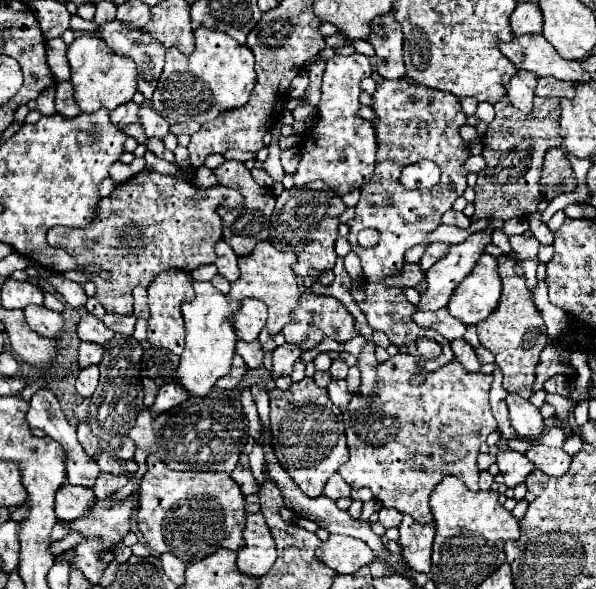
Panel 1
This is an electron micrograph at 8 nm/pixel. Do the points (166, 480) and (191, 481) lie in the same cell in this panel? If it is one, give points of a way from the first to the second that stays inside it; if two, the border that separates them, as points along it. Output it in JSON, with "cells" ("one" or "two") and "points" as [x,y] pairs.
{"cells":"one","points":[[179,488]]}

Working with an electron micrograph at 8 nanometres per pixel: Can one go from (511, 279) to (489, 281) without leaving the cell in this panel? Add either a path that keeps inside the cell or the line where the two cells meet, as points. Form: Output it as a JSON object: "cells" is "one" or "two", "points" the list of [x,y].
{"cells":"two","points":[[476,325],[480,321],[489,318],[496,310],[500,300],[502,282],[497,270],[496,259]]}

